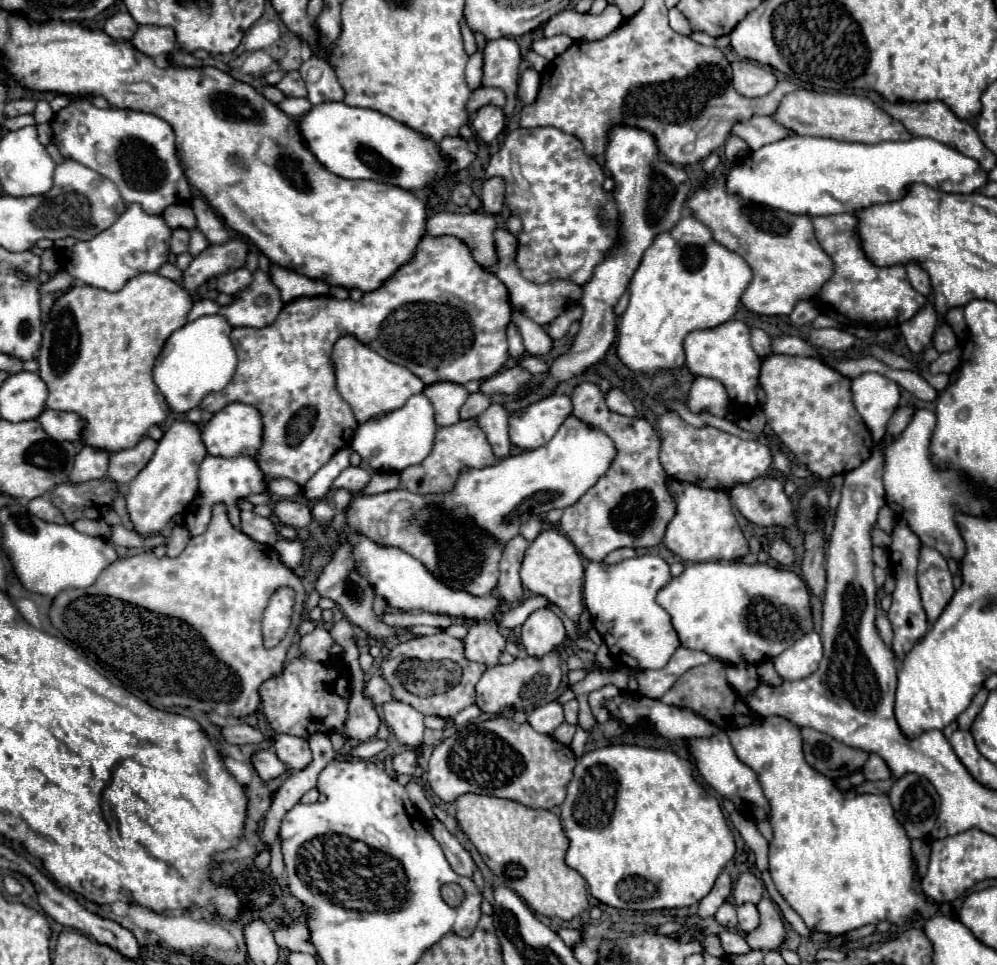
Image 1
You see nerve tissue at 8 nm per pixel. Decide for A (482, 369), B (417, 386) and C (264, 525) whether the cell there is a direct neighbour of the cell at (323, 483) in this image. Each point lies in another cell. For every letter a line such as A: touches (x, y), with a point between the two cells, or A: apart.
A: touches (323, 464)
B: apart
C: apart

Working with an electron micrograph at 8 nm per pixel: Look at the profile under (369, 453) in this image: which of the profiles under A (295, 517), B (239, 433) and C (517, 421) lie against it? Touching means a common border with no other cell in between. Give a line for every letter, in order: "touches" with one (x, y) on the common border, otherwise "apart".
A: apart
B: apart
C: apart

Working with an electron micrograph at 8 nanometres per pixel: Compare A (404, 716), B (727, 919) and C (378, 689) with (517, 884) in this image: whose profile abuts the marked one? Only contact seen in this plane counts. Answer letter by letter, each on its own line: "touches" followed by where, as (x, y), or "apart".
A: apart
B: apart
C: apart

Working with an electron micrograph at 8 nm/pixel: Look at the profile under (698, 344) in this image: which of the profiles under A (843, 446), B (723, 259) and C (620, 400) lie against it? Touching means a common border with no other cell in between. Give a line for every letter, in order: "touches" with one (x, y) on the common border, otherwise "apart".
A: touches (759, 372)
B: touches (699, 329)
C: apart

